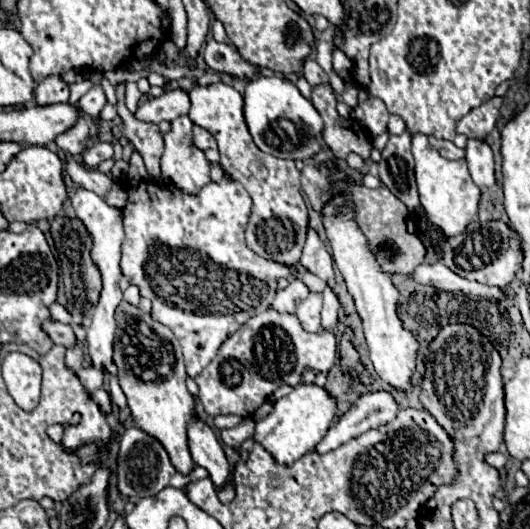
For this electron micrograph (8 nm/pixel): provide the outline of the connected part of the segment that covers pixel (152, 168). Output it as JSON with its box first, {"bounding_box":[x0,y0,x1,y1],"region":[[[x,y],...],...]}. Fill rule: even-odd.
{"bounding_box":[116,83,164,177],"region":[[[120,83],[116,87],[116,97],[118,97],[118,115],[120,115],[122,125],[124,125],[124,137],[142,155],[148,173],[152,177],[160,177],[160,155],[162,155],[164,139],[162,139],[158,125],[138,121],[128,111],[128,107],[124,105],[124,83]]]}

